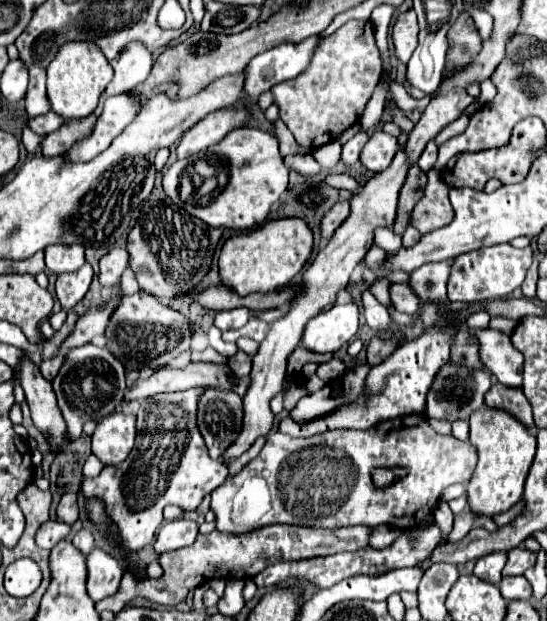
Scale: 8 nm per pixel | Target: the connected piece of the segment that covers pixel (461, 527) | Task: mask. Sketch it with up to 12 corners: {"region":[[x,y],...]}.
{"region":[[475,514],[455,516],[449,542],[463,540],[473,528]]}

